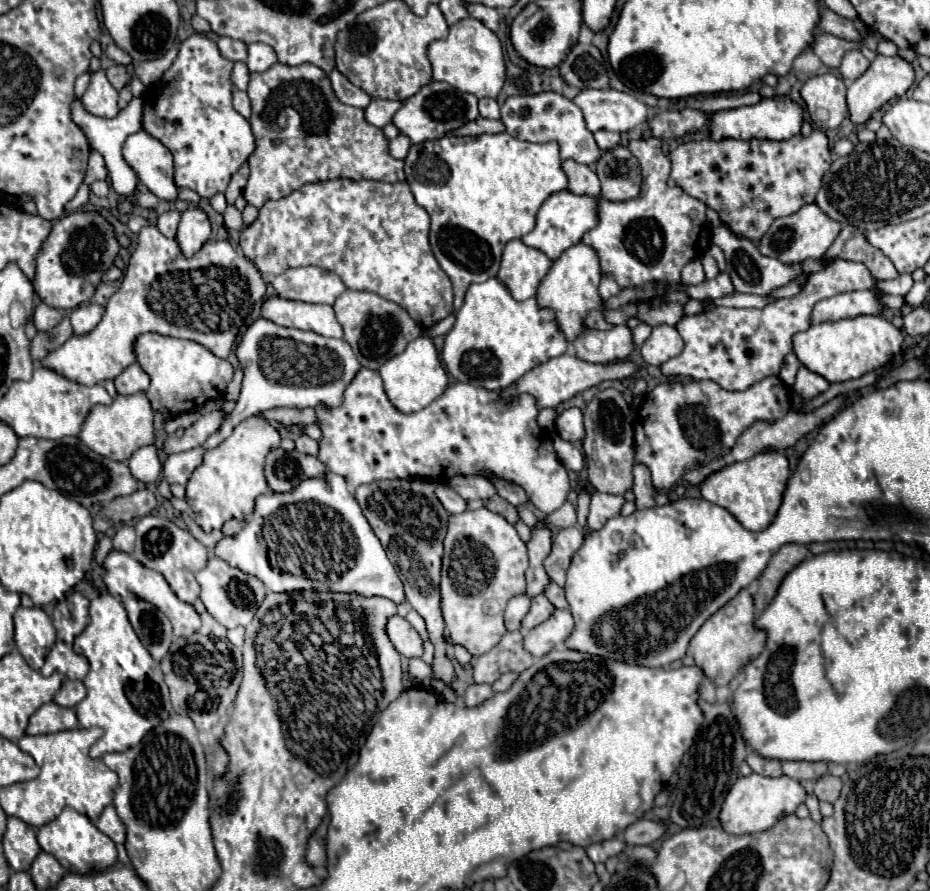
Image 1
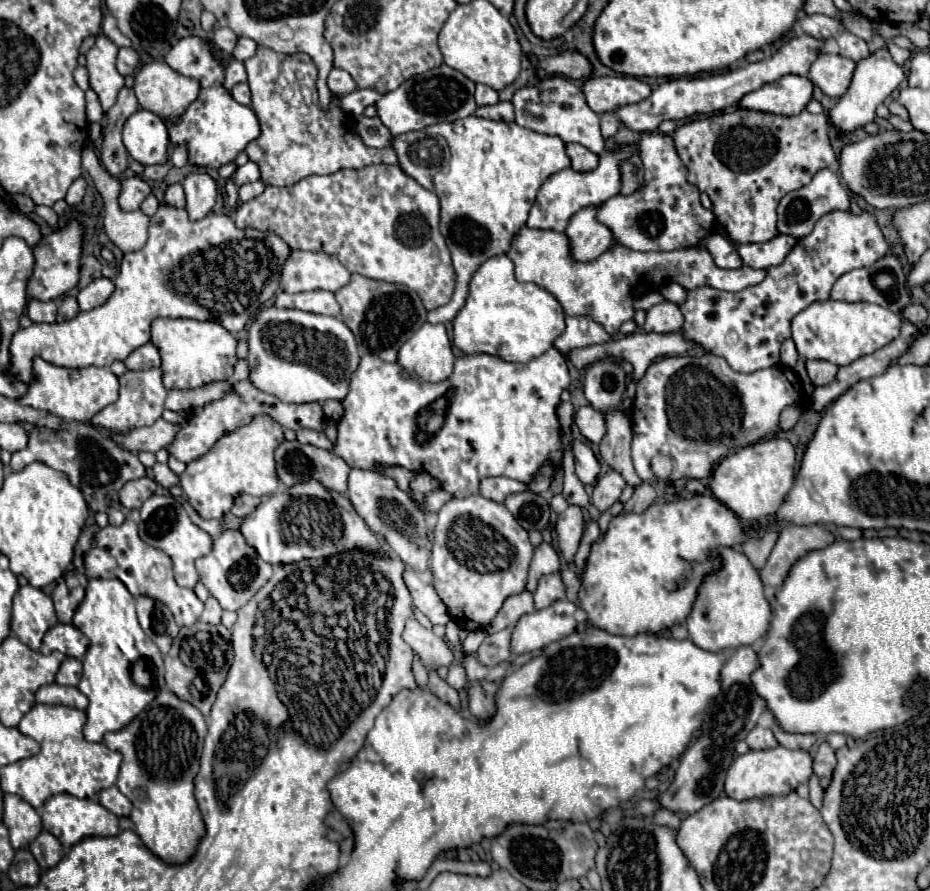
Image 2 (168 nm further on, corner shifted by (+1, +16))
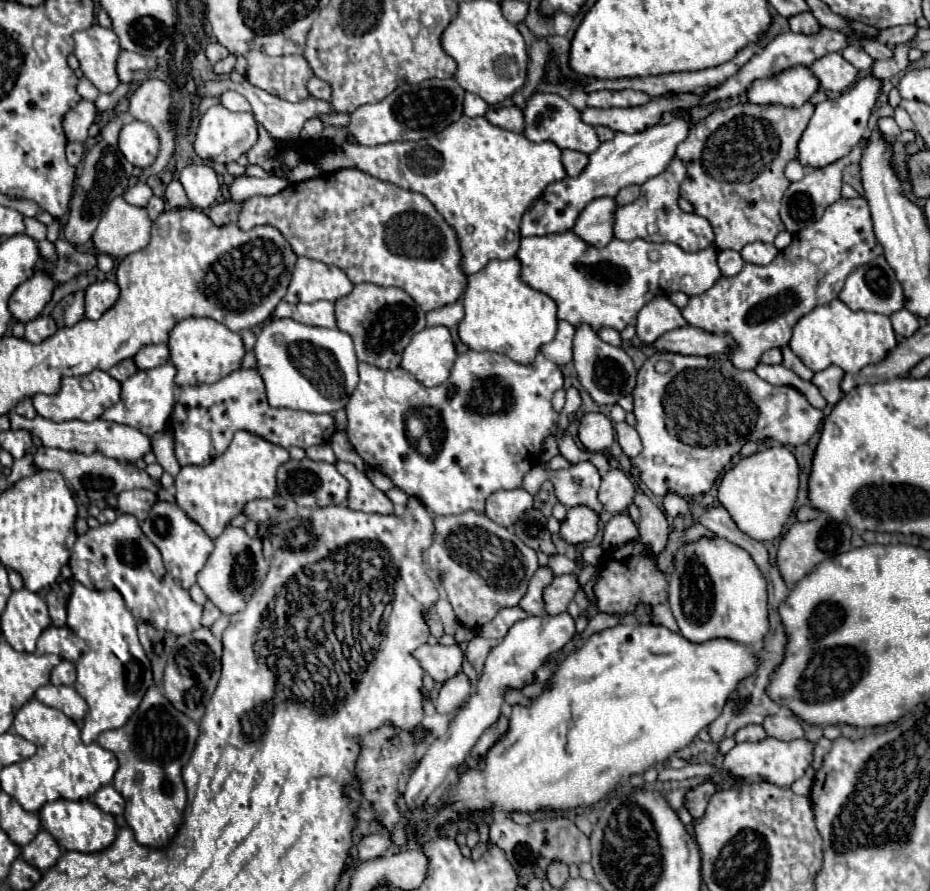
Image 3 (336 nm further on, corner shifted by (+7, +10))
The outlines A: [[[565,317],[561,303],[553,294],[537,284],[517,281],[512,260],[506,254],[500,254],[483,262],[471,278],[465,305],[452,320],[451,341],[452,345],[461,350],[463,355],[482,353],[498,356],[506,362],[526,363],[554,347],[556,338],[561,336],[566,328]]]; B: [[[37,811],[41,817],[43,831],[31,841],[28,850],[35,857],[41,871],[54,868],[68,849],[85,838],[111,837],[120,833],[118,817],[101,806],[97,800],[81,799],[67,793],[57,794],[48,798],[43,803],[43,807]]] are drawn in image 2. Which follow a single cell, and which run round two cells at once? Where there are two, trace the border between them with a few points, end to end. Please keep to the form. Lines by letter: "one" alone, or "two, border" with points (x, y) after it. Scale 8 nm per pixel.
A: one
B: two, border (43, 831), (48, 831), (66, 850)

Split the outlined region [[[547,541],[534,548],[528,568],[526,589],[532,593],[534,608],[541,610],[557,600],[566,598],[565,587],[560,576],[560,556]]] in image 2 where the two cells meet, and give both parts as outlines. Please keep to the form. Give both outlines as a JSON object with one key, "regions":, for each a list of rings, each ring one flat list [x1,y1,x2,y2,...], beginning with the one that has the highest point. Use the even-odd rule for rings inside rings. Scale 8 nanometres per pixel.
{"regions":[[[547,541,541,542,534,548,533,557,528,568,526,589,533,593,537,589,538,581,542,576,555,574,562,569,560,556,556,549]],[[560,572,542,576,538,581,537,589,532,593,534,608,536,610,547,608,547,606,551,606,555,601,566,598,565,595,565,587]]]}

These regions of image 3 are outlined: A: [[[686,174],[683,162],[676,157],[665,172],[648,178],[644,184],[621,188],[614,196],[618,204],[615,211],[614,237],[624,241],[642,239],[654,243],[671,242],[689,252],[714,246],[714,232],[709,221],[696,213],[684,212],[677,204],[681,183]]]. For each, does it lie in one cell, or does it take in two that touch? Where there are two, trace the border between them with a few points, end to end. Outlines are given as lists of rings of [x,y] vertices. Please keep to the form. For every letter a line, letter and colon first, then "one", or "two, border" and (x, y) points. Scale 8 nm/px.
A: two, border (640, 185), (638, 187), (639, 195), (633, 201), (618, 206)

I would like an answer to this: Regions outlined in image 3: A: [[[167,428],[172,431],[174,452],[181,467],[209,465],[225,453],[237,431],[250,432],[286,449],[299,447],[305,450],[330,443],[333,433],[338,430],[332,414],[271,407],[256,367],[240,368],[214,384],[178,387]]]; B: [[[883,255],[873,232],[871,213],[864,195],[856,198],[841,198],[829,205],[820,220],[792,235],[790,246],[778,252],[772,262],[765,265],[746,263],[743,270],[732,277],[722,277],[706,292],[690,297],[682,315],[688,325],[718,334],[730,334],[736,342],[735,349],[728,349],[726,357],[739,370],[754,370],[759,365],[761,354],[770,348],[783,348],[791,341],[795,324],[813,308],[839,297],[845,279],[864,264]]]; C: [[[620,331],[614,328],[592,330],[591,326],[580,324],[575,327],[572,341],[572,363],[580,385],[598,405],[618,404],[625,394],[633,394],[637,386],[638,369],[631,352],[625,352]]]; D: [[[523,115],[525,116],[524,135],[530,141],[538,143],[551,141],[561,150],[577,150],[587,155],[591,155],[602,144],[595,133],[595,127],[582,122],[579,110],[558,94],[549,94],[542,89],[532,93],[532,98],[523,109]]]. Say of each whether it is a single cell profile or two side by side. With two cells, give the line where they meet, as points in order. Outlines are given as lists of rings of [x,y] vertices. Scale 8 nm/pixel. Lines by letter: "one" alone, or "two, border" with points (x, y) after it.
A: one
B: one
C: two, border (596, 331), (604, 341), (612, 345), (623, 346)
D: one

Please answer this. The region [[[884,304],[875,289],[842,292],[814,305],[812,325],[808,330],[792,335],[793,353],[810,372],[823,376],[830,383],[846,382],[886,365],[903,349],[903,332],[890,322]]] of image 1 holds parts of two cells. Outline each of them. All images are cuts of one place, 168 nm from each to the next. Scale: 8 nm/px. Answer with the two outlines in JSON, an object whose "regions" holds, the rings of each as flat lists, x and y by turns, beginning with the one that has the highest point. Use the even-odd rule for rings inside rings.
{"regions":[[[875,289,842,292,814,305,812,325,862,315,883,315,885,312]],[[886,314,862,315,856,318,827,321,821,324,811,325,806,331,797,332,792,335,793,353,798,360,810,372,823,376,830,383,846,382,861,378,864,374,877,370,886,365,893,357,903,349,903,332,892,324]]]}

